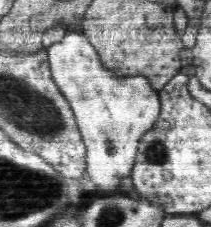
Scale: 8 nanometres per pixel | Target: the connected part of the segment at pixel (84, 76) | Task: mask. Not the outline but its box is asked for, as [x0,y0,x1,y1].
[47,32,160,192]

